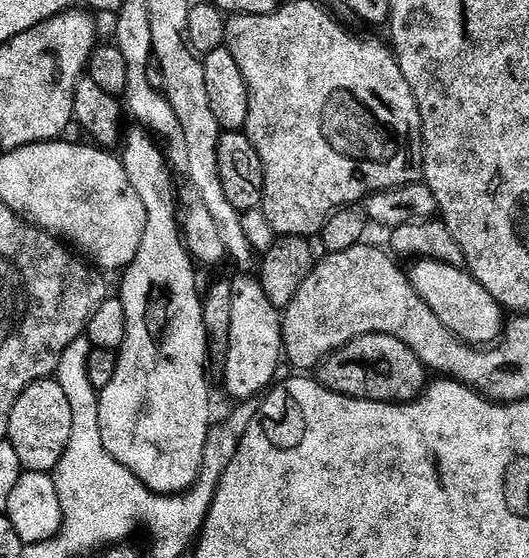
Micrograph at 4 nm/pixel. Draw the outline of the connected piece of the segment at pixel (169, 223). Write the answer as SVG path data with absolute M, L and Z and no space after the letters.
M133 128L130 134L128 131L127 137L123 142L124 146L123 165L129 177L129 183L133 185L135 192L141 197L145 205L145 231L143 232L143 240L141 241L139 252L135 256L135 260L132 264L125 267L123 271L125 279L121 282L119 297L123 304L123 312L127 312L127 336L123 340L123 344L117 355L117 371L114 374L114 379L111 380L111 384L107 385L104 390L100 391L97 399L97 407L99 408L99 436L103 440L103 448L107 448L109 455L115 460L119 460L119 464L126 466L150 490L153 490L157 494L177 496L182 492L188 491L197 480L197 473L201 470L201 461L203 460L203 448L207 444L207 436L209 435L211 425L211 419L209 419L209 386L205 383L205 362L207 364L209 346L208 333L204 328L203 294L202 291L197 291L197 274L193 271L195 263L190 258L189 251L185 248L183 235L179 229L179 210L177 214L177 202L173 199L173 182L169 179L168 168L170 169L170 167L167 165L167 158L163 153L162 147L141 128Z

